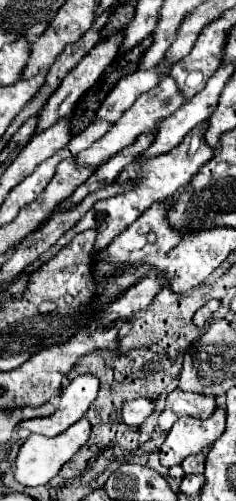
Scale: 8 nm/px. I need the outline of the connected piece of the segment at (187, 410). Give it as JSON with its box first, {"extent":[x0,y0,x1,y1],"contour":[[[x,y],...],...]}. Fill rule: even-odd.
{"extent":[159,389,215,431],"contour":[[[175,389],[167,397],[165,411],[159,415],[159,425],[161,429],[169,431],[173,423],[181,417],[197,417],[197,419],[207,419],[211,413],[215,413],[215,397],[213,395],[197,395],[191,391],[181,391]]]}

